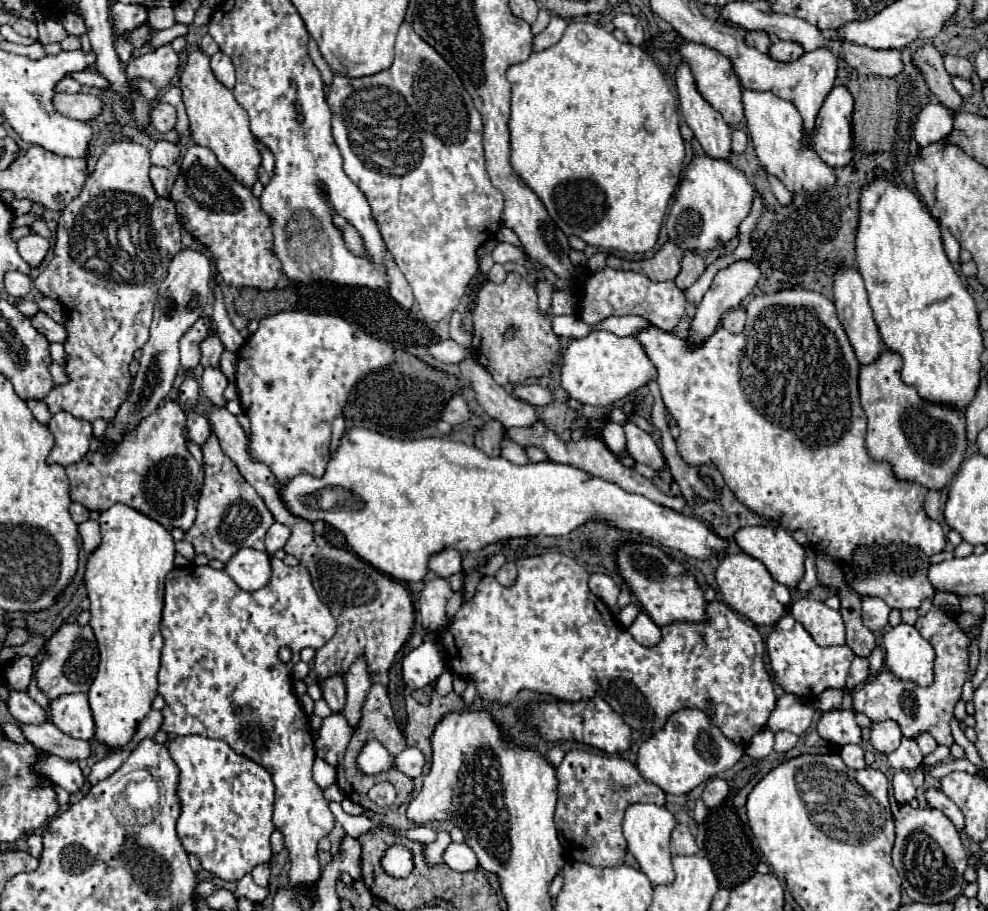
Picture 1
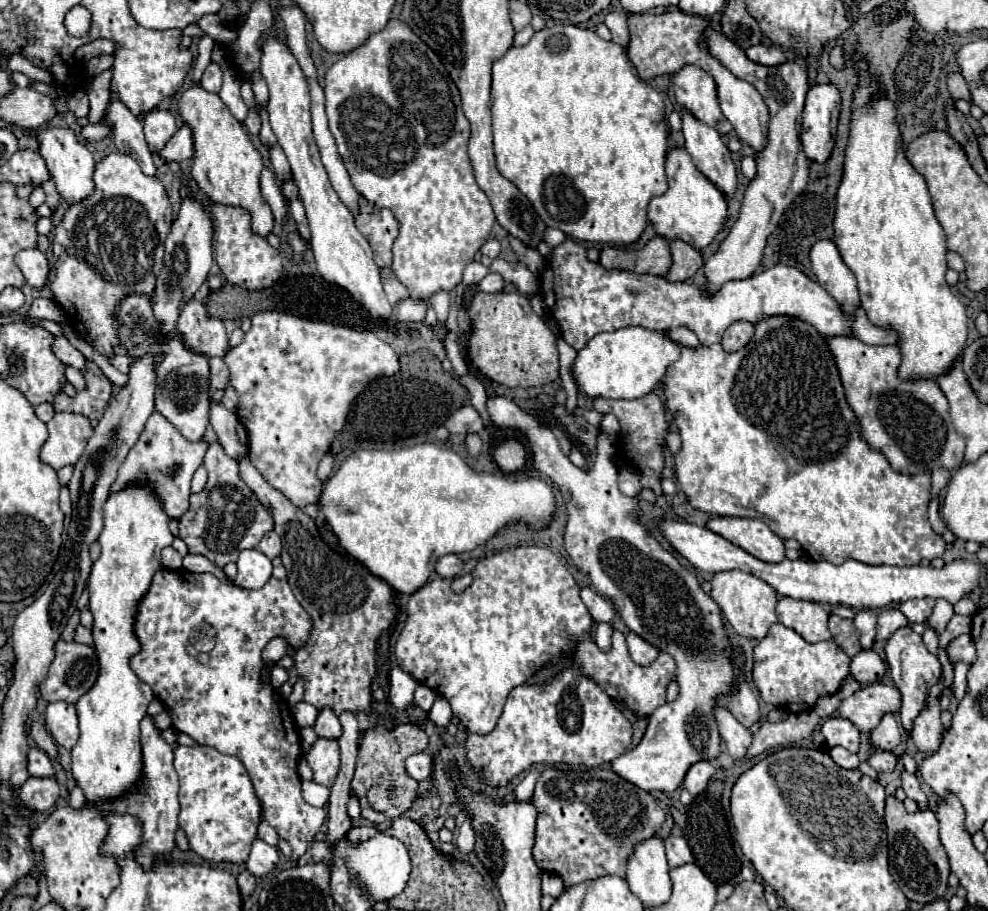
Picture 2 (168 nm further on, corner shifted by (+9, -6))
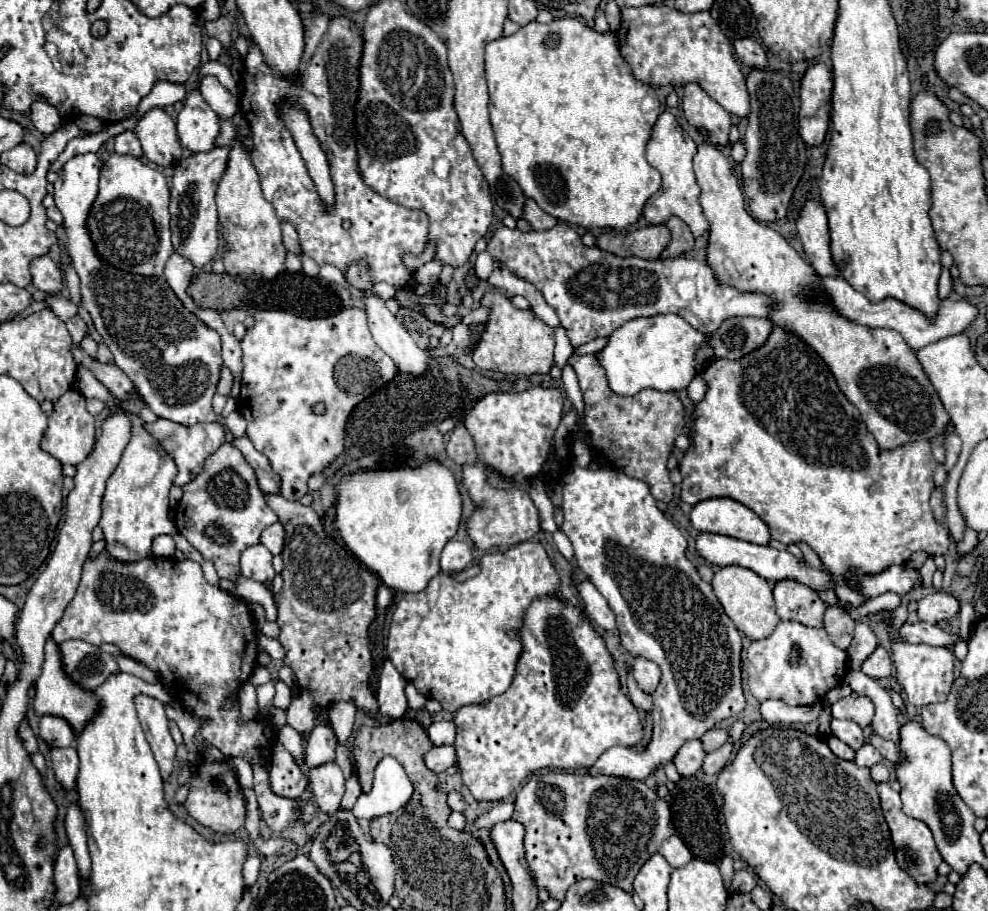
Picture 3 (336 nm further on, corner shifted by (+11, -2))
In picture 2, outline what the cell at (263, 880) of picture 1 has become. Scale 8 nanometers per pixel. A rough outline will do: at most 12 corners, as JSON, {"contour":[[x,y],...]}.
{"contour":[[259,837],[251,845],[247,869],[267,875],[277,865],[277,847]]}

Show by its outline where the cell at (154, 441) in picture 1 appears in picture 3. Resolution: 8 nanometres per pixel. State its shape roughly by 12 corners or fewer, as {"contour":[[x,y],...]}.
{"contour":[[145,423],[175,459],[173,485],[191,483],[225,441],[221,423]]}

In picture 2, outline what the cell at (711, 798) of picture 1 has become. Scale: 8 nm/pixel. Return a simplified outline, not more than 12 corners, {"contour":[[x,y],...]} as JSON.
{"contour":[[709,761],[689,767],[683,787],[695,797],[705,791],[715,767]]}

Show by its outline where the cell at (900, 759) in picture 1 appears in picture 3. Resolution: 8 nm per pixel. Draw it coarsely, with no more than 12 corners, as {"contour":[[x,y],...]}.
{"contour":[[865,743],[855,753],[859,767],[873,767],[883,755]]}

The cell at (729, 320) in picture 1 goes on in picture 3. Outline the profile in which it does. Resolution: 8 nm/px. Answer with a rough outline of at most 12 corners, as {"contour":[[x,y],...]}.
{"contour":[[731,317],[711,337],[717,357],[739,359],[763,345],[769,319]]}

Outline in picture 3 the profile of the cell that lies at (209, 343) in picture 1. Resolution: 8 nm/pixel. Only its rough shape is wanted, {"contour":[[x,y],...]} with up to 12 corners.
{"contour":[[221,367],[217,393],[229,395],[233,375],[227,367]]}

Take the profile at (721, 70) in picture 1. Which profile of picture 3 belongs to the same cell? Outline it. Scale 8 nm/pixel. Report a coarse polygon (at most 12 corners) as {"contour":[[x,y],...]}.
{"contour":[[697,83],[683,85],[687,121],[715,145],[729,143],[731,115]]}

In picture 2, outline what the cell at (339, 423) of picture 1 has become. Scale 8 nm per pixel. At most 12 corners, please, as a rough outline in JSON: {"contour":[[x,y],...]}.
{"contour":[[331,453],[321,459],[317,477],[325,483],[333,469]]}

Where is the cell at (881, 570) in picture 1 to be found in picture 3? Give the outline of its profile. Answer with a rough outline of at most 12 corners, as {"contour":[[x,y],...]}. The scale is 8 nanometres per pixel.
{"contour":[[943,591],[925,595],[917,615],[925,623],[951,619],[959,601]]}

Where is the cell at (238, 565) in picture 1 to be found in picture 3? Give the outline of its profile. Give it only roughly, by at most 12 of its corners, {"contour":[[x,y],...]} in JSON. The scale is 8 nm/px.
{"contour":[[261,543],[241,553],[241,573],[253,581],[275,577],[273,555]]}

